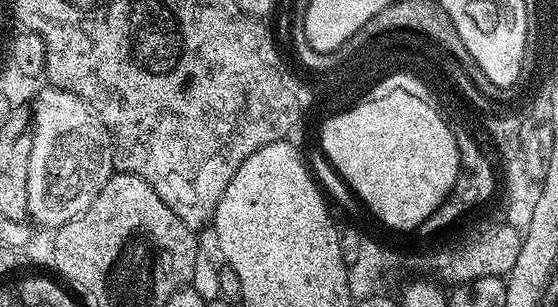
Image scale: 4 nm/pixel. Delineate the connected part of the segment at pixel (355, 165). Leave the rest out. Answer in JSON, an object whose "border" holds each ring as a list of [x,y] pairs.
{"border":[[[404,93],[382,97],[330,121],[325,129],[325,147],[324,156],[341,172],[340,180],[360,190],[390,225],[415,225],[429,210],[439,208],[460,173],[459,151],[447,124]]]}

